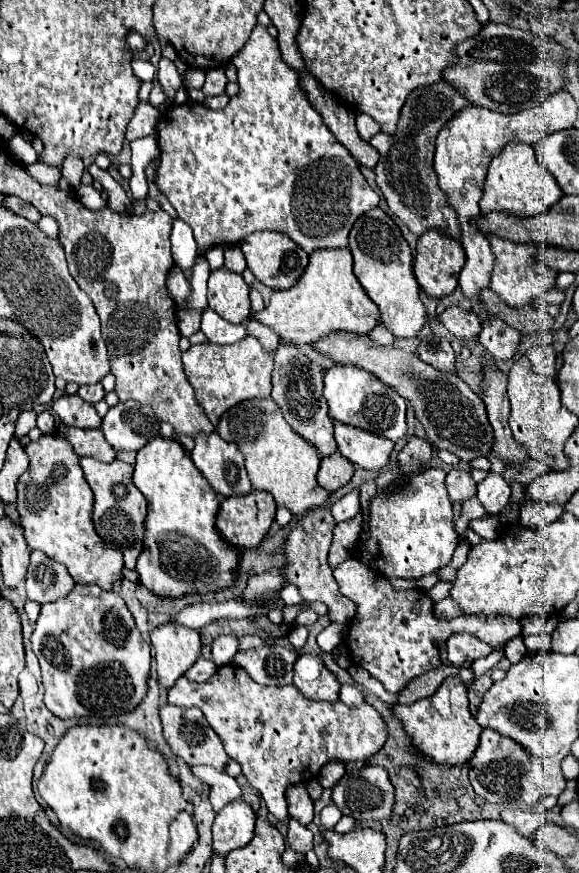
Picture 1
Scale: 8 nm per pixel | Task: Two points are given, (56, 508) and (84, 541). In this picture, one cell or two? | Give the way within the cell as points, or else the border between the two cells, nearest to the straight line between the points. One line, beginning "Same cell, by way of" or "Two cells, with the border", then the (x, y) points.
Same cell, by way of (60, 510)

